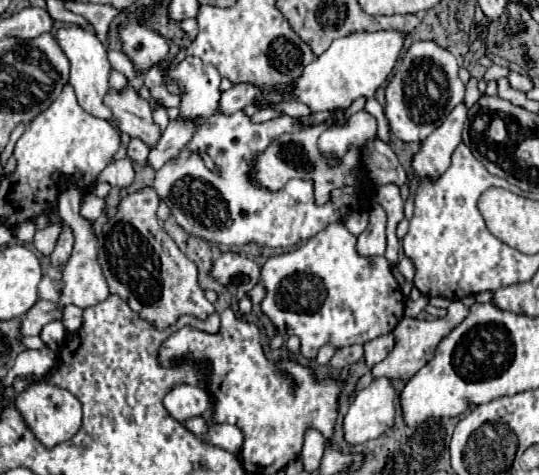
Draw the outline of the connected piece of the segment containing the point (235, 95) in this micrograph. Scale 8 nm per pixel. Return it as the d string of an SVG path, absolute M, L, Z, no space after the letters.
M237 83L229 91L223 93L221 97L221 107L231 115L231 111L239 111L247 105L251 105L255 99L261 97L261 87L253 83Z

